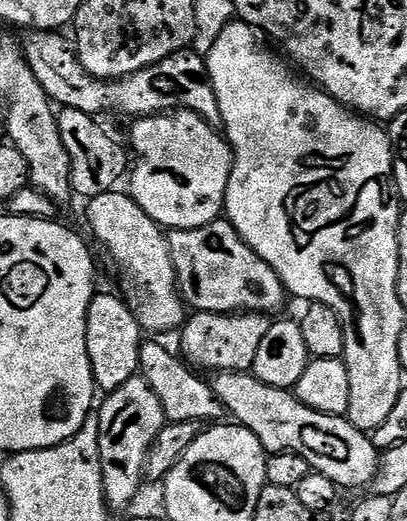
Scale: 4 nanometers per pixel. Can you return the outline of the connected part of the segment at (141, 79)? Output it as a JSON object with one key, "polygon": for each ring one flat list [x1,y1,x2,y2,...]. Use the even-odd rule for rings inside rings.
{"polygon":[[26,30,20,36,22,52,32,66,32,74,36,74,36,82,44,86,55,105,80,110,95,118,101,117,101,112,110,111,127,112,130,118,145,118,185,110,211,122,221,121,216,90,210,81,203,53,183,50,176,54,168,54,168,58,131,76,122,76,118,80,98,80,92,74,88,74,88,70,84,70,84,66,78,60,75,45,67,37,66,41,62,35,58,30]]}

